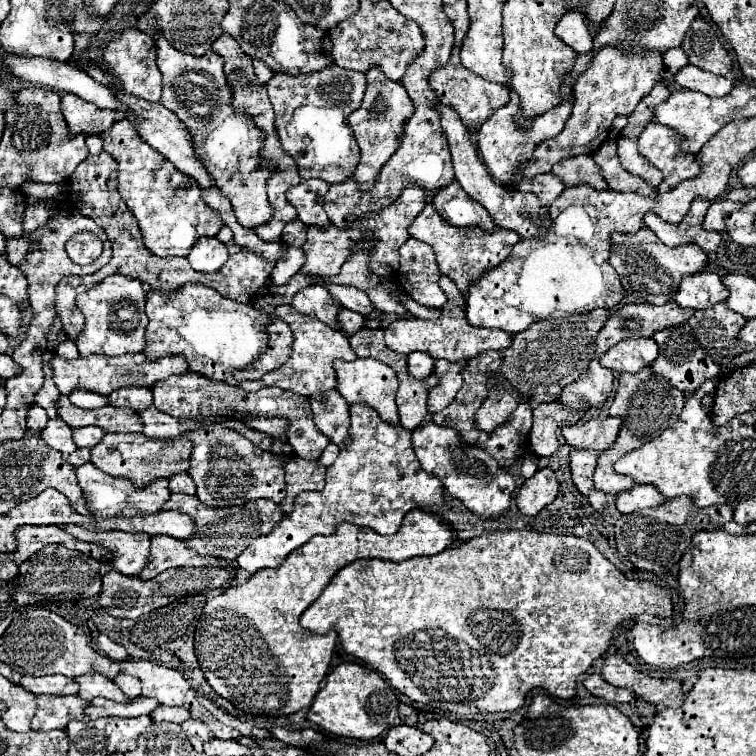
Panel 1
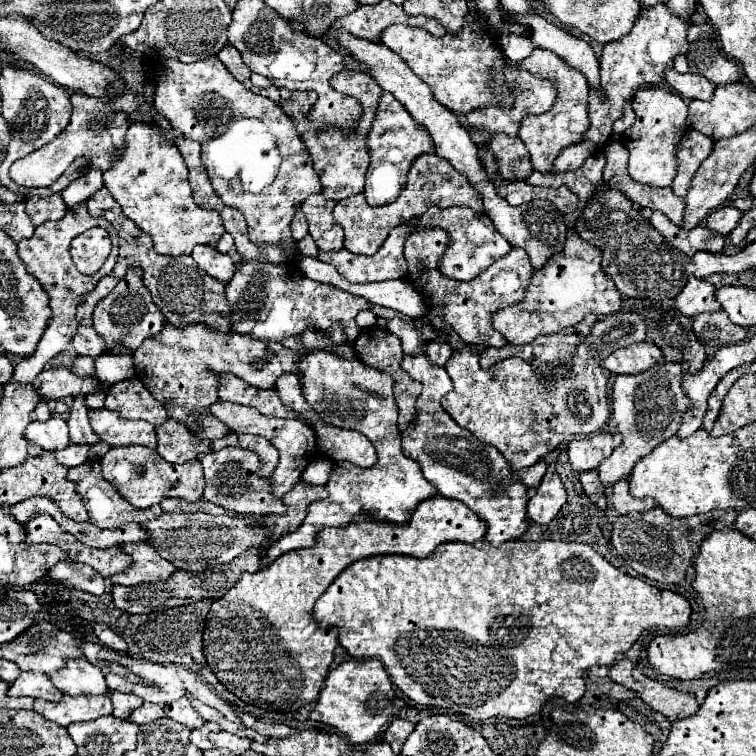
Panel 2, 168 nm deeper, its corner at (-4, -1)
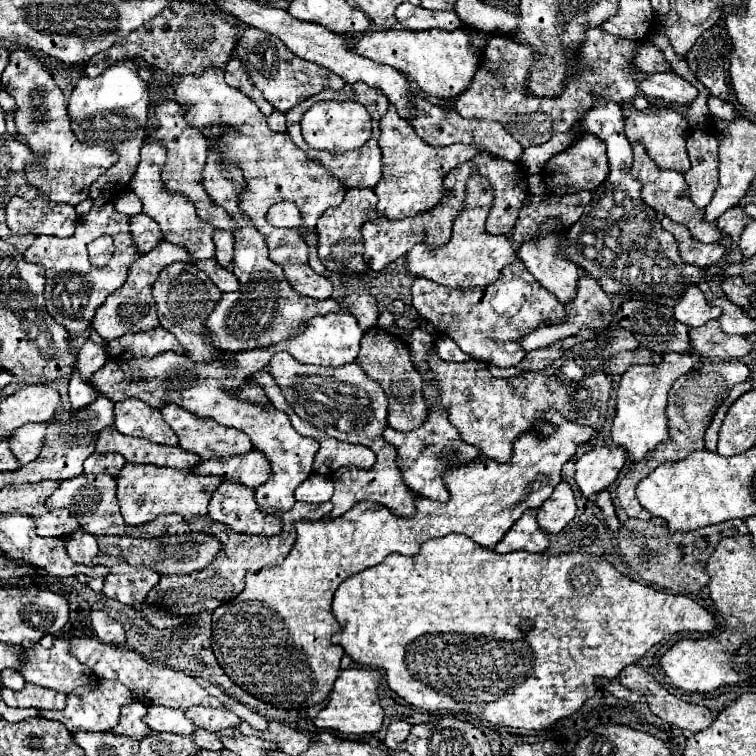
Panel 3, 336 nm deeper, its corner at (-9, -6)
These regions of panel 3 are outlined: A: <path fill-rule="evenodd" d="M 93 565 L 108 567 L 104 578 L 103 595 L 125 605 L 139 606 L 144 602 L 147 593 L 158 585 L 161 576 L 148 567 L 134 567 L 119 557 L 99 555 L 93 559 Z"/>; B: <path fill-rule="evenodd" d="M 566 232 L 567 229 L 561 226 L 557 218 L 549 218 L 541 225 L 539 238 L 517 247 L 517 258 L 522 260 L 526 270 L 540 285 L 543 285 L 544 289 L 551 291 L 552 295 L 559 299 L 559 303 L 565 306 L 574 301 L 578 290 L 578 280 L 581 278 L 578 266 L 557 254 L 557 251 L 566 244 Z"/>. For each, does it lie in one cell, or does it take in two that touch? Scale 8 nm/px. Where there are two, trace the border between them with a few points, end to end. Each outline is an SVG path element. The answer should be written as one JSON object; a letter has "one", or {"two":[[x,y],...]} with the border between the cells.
{"A":"one","B":"one"}

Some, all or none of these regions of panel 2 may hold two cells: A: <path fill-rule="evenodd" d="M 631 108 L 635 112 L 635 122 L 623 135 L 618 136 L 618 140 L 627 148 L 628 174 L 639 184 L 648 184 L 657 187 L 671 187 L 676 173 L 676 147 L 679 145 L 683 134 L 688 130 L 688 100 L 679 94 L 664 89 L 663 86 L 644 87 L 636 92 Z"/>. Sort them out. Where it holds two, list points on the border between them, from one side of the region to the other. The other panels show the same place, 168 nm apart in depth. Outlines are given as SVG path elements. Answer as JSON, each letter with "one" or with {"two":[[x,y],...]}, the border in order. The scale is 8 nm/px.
{"A":"one"}

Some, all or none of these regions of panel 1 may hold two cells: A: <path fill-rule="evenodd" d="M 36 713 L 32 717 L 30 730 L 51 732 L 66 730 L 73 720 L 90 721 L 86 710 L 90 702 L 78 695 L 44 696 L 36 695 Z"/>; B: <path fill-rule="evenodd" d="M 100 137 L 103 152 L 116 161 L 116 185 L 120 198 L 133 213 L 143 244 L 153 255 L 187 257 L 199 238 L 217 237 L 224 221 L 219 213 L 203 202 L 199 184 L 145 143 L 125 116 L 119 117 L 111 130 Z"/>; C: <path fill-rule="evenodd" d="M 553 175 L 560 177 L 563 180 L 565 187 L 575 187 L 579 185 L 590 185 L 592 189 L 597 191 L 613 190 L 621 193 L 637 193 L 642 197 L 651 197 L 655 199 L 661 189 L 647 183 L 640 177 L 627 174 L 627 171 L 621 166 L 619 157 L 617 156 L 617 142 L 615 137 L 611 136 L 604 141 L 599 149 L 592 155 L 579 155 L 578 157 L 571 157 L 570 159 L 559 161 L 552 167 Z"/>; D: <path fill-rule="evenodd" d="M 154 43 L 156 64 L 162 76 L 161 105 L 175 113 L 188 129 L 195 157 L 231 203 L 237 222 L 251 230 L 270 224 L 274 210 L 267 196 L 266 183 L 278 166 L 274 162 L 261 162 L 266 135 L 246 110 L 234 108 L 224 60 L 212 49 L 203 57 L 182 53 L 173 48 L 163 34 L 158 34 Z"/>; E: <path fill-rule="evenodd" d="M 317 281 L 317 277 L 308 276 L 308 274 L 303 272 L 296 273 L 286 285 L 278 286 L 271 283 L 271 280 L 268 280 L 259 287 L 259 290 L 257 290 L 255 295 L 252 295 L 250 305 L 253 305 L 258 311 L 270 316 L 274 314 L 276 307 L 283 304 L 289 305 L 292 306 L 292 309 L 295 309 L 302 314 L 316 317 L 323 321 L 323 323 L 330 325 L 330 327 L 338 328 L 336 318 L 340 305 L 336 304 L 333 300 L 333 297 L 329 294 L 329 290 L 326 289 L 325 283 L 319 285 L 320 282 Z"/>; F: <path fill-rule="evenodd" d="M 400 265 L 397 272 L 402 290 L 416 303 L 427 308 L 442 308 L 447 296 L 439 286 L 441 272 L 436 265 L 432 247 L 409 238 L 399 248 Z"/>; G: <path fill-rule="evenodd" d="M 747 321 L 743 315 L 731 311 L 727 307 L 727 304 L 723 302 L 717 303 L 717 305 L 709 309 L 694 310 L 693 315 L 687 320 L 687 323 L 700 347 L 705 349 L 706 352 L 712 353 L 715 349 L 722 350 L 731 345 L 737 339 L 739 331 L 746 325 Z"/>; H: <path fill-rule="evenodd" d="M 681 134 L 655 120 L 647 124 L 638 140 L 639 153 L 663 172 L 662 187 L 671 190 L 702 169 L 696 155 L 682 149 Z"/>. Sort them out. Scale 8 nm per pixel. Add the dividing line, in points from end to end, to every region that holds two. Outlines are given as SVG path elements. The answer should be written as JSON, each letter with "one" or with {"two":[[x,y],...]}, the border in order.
{"A":"one","B":"one","C":{"two":[[592,156],[592,159],[600,169],[608,189]]},"D":"one","E":{"two":[[317,282],[303,288],[292,299],[292,305]]},"F":"one","G":"one","H":"one"}

